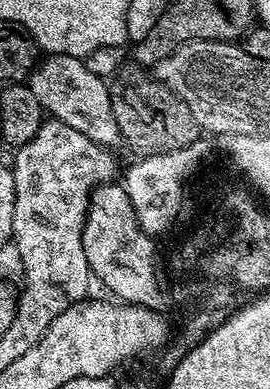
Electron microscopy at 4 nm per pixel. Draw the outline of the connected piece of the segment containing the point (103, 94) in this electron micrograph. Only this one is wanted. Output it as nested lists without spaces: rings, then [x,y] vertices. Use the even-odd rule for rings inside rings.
[[[56,55],[43,57],[28,77],[30,86],[42,109],[53,119],[58,119],[79,130],[89,140],[102,147],[114,148],[121,143],[119,127],[116,126],[109,85],[96,76],[81,57]]]

